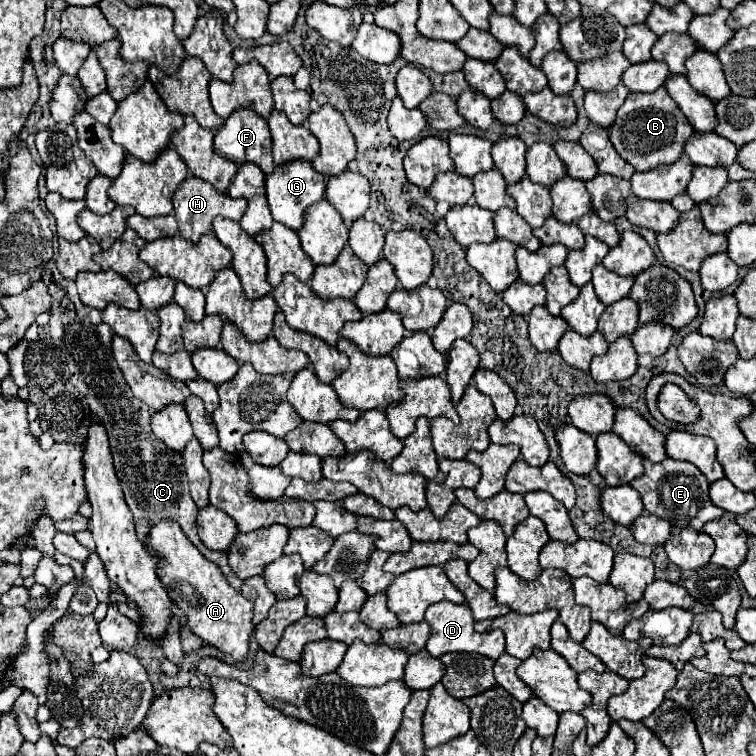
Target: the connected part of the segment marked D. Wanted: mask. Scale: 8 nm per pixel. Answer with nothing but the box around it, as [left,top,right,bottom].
[425,601,505,659]

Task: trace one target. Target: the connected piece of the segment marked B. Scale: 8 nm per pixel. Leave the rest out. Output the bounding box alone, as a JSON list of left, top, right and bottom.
[609,87,693,171]

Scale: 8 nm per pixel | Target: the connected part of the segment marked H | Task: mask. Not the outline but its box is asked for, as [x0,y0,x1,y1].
[173,177,245,243]

